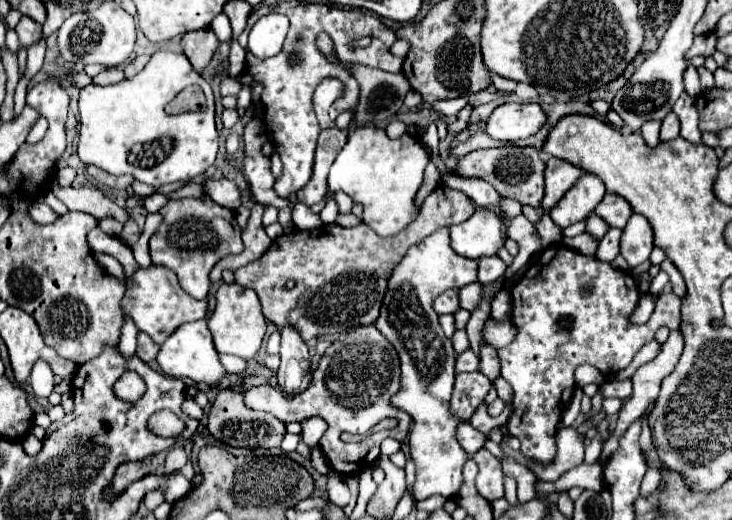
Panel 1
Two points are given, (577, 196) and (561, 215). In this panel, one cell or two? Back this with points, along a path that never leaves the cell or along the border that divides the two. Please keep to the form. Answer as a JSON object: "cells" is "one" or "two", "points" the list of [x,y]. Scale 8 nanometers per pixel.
{"cells":"one","points":[[567,204]]}

